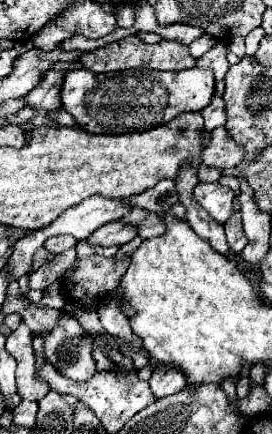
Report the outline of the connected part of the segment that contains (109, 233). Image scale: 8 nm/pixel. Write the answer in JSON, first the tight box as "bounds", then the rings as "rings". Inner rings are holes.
{"bounds":[88,220,138,246],"rings":[[[116,220],[116,222],[110,222],[110,224],[106,224],[106,226],[102,226],[102,228],[98,228],[90,238],[88,238],[88,244],[92,246],[96,246],[96,244],[100,244],[100,246],[120,246],[120,244],[126,244],[126,242],[130,242],[132,238],[136,238],[138,234],[136,234],[138,230],[134,228],[134,226],[130,226],[130,224],[120,224],[120,220]]]}

